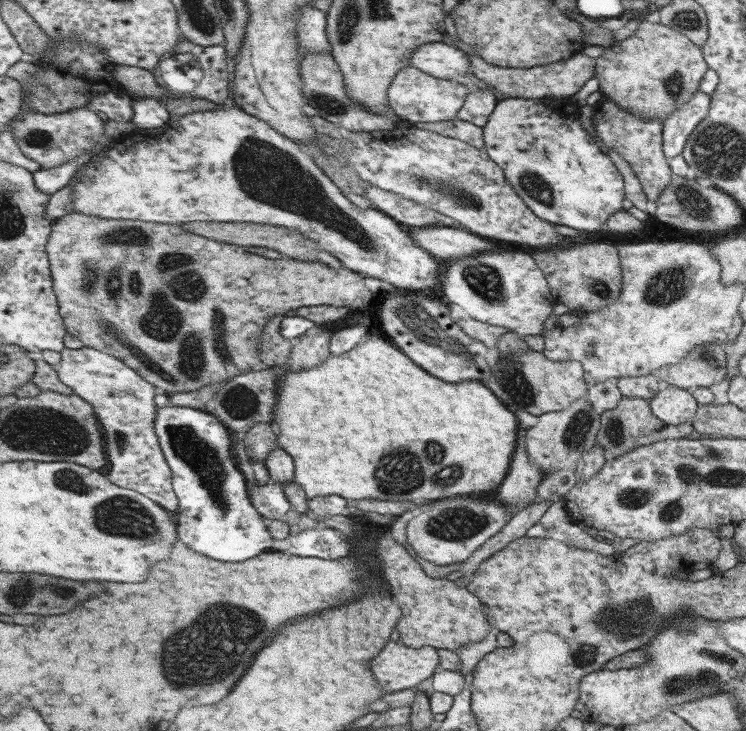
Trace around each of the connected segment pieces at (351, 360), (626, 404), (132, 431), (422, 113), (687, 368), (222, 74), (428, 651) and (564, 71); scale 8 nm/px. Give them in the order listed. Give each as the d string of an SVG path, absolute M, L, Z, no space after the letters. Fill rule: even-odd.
M369 332L365 340L361 340L357 346L353 346L349 352L339 352L339 354L327 354L327 358L321 364L315 364L311 370L285 370L285 374L279 376L277 380L277 392L275 392L275 408L273 408L273 418L271 426L275 430L275 438L281 450L285 450L291 460L293 460L293 482L297 482L305 498L315 498L315 496L339 496L343 500L385 500L385 502L417 502L425 504L429 500L439 500L439 498L455 498L457 494L477 494L473 490L493 490L501 480L507 476L507 470L511 466L511 456L513 456L513 442L517 442L515 434L515 418L511 410L505 408L505 404L479 380L461 380L461 382L443 382L441 378L435 378L433 374L425 372L421 366L413 364L409 356L405 356L397 346L389 344L379 332ZM449 466L459 466L461 474L459 476L459 486L447 486L447 468Z
M621 396L621 400L617 402L617 406L613 410L607 410L599 416L599 430L595 436L595 444L601 446L603 450L607 448L615 456L621 456L621 454L627 454L627 452L637 448L637 446L633 446L635 438L647 438L649 432L661 430L661 428L665 428L665 422L659 420L651 412L647 400L637 398L637 396Z
M65 348L61 354L63 360L55 366L59 378L97 410L107 438L111 482L121 488L141 492L165 512L177 512L177 498L171 488L171 468L167 466L153 432L153 420L157 416L153 406L153 386L135 368L107 352L95 348Z
M401 68L393 78L393 84L387 94L389 94L389 108L397 116L397 120L407 120L409 124L415 122L421 124L421 122L441 122L457 118L461 106L465 104L465 92L467 88L459 86L457 82L433 78L415 68Z
M719 342L695 344L681 362L665 364L655 372L659 384L679 386L683 390L695 386L709 388L711 384L719 384L723 376L727 376L727 356Z
M181 40L181 48L177 48L177 54L189 54L195 58L193 66L199 66L201 80L189 94L191 98L205 98L219 104L225 104L227 100L227 84L231 80L229 66L225 64L225 52L223 46L195 46L187 40Z
M389 642L369 660L369 670L383 694L415 688L421 680L435 674L439 656L435 648L409 648L399 642Z
M465 54L465 60L467 60L469 72L475 76L475 80L479 78L479 82L493 88L491 98L495 98L495 100L499 96L527 98L527 100L531 100L531 98L541 100L541 96L545 96L545 98L553 96L555 100L573 98L579 92L579 88L583 86L583 82L587 82L595 74L595 68L593 68L595 60L581 56L581 54L565 58L565 62L559 60L559 62L551 62L551 64L545 64L545 66L533 66L533 68L497 68L497 66L491 66L491 64L479 60L473 54Z

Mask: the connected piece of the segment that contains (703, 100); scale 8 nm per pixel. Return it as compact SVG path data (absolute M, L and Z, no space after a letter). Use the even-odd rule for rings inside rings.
M695 92L689 102L681 104L675 108L665 120L663 120L663 154L665 158L673 158L675 154L679 156L687 136L691 136L693 128L707 116L707 96L701 92Z

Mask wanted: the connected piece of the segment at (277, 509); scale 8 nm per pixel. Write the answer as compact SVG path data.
M277 482L257 484L253 490L249 488L249 504L255 512L259 512L265 520L283 520L287 510L291 510L289 502L283 496L283 486Z

